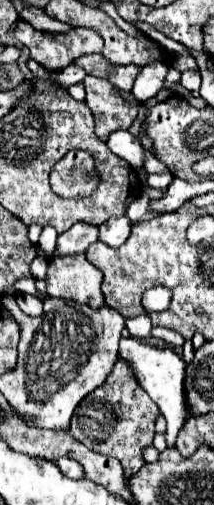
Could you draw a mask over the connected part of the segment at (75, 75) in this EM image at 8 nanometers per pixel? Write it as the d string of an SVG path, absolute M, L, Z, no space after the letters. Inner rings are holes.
M71 65L71 67L65 67L63 71L59 71L59 75L55 75L55 79L59 79L59 83L63 83L63 87L69 87L71 83L83 81L85 75L87 75L87 71L83 67Z

